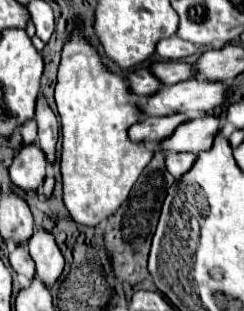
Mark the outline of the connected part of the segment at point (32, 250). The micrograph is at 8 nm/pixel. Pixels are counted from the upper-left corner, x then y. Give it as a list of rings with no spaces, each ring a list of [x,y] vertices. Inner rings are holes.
[[[37,230],[27,242],[27,246],[29,246],[29,256],[35,262],[35,272],[39,280],[43,280],[43,284],[49,284],[51,288],[55,280],[61,276],[65,266],[63,254],[59,252],[55,238],[45,230]]]

